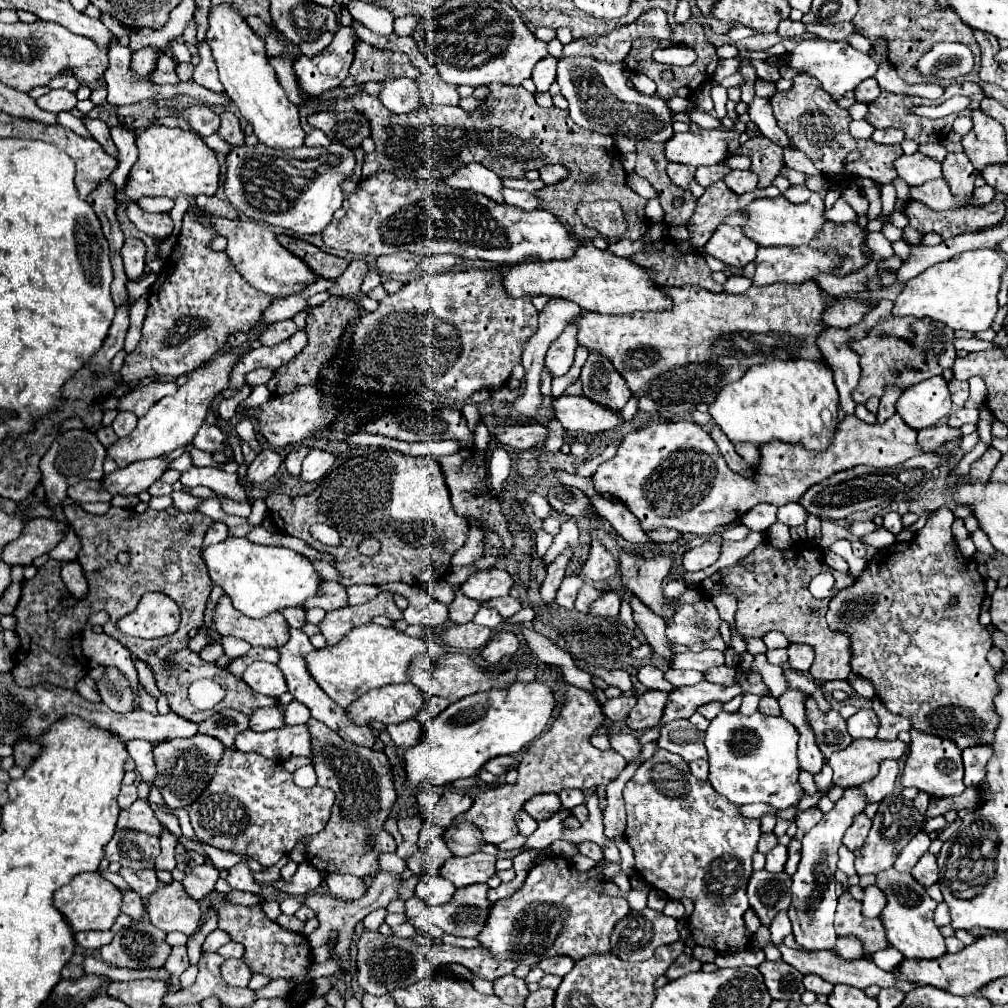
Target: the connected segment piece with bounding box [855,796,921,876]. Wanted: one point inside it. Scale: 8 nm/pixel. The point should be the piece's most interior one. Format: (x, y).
(896, 821)

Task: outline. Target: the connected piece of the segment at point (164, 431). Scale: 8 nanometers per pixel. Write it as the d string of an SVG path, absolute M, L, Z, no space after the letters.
M231 350L231 352L225 352L225 354L217 354L207 366L195 370L189 374L189 382L183 384L177 394L173 396L165 396L161 398L161 402L157 402L143 418L139 418L137 422L137 428L125 436L125 438L119 438L113 446L107 448L107 456L119 466L119 468L125 468L127 464L131 462L137 462L137 460L145 460L145 458L155 458L155 456L165 456L169 452L173 452L175 448L181 448L181 446L187 446L197 430L201 428L201 424L205 422L205 416L207 416L207 410L213 402L213 398L223 390L227 388L229 384L229 374L235 366L235 362L239 360L243 350Z

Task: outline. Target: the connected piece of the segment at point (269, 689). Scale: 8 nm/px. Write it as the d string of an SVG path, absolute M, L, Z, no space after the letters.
M253 662L241 676L255 692L265 696L281 696L287 692L285 678L281 670L277 670L277 664L271 662Z

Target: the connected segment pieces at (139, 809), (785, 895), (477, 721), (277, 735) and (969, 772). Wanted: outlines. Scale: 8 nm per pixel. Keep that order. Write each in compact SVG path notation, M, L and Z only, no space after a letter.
M135 800L131 808L123 810L119 814L117 828L137 828L155 836L161 836L161 830L167 830L165 824L155 816L147 800Z
M767 870L753 872L749 886L747 886L747 896L749 904L759 916L763 926L771 926L773 918L781 910L789 910L789 882L791 876L785 872L771 874Z
M537 680L531 684L515 682L505 690L479 692L449 704L425 726L421 740L405 752L405 786L415 790L423 784L437 786L455 778L477 776L491 758L517 754L537 738L547 726L553 708L555 698L551 690Z
M285 726L269 732L247 730L237 736L235 748L241 752L257 752L271 760L287 760L291 756L311 756L307 726Z
M971 746L962 752L964 765L963 782L966 787L976 787L985 779L985 766L991 758L989 746Z

